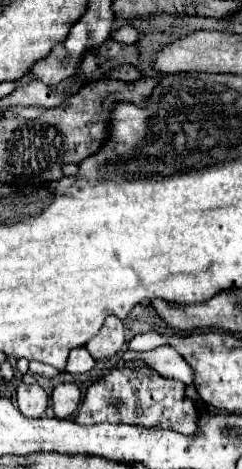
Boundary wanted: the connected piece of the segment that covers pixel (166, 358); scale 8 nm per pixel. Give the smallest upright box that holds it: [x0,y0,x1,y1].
[121,345,195,385]

